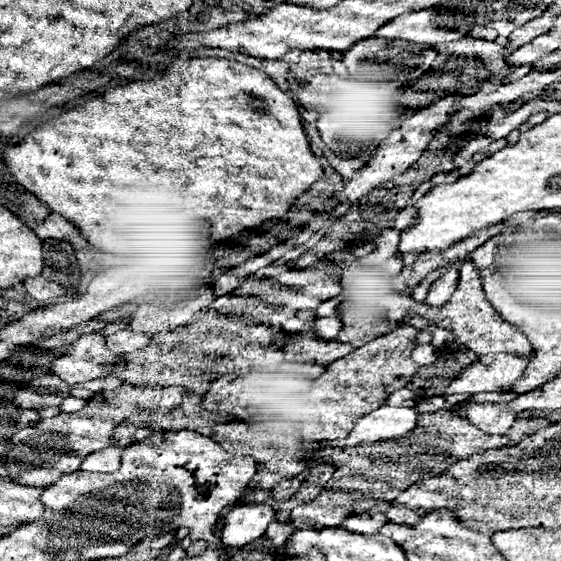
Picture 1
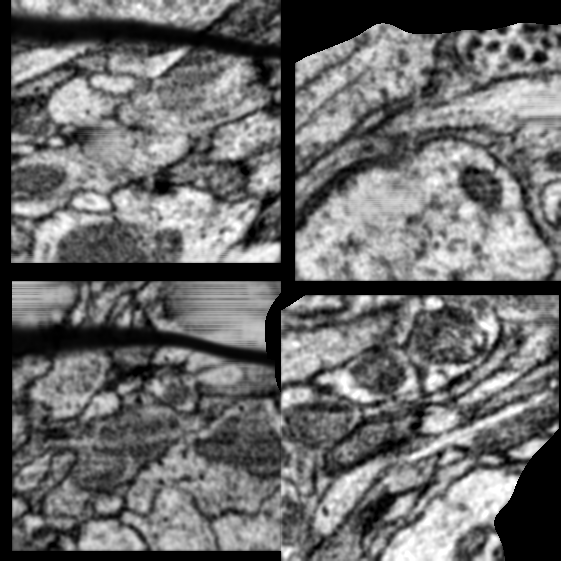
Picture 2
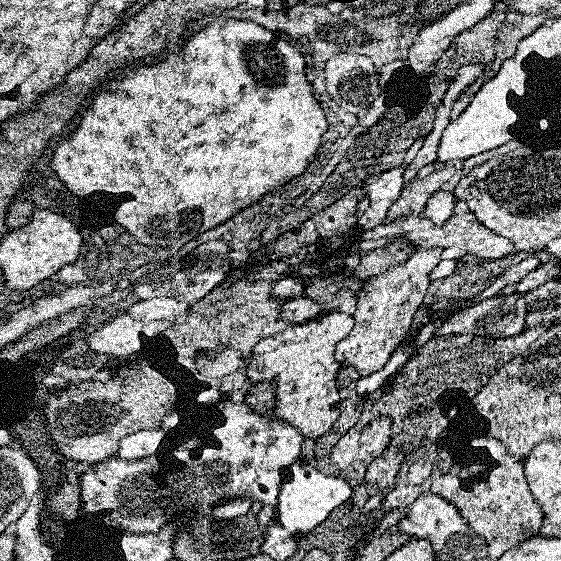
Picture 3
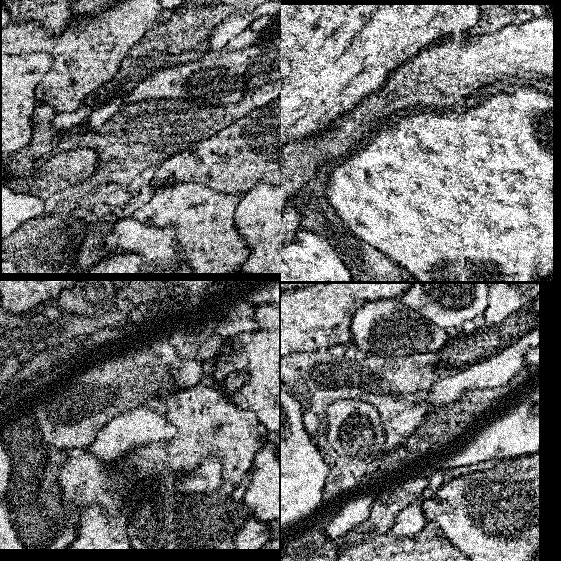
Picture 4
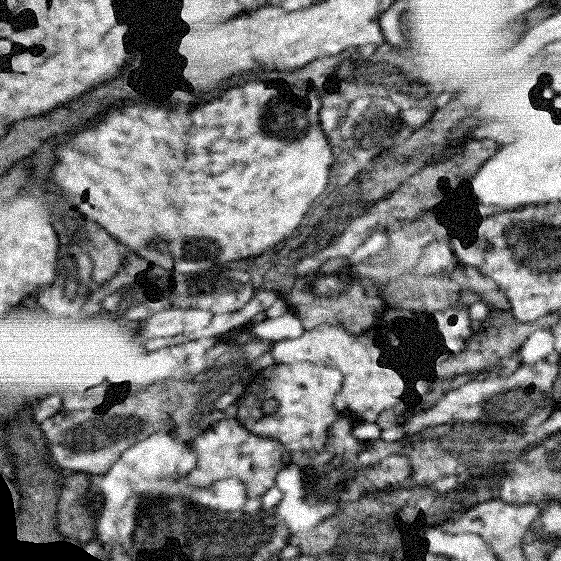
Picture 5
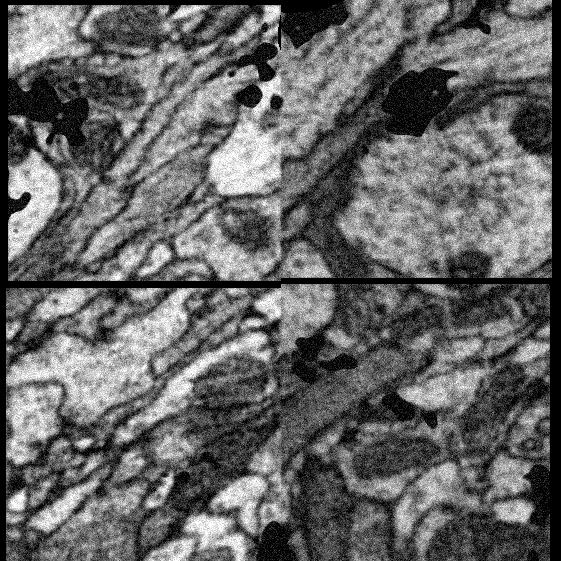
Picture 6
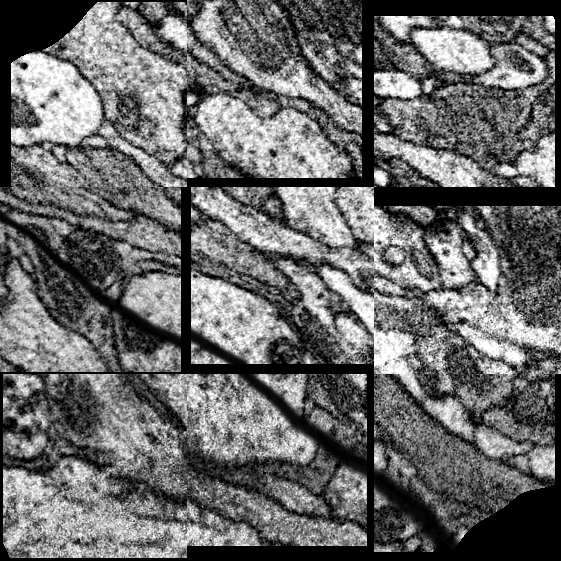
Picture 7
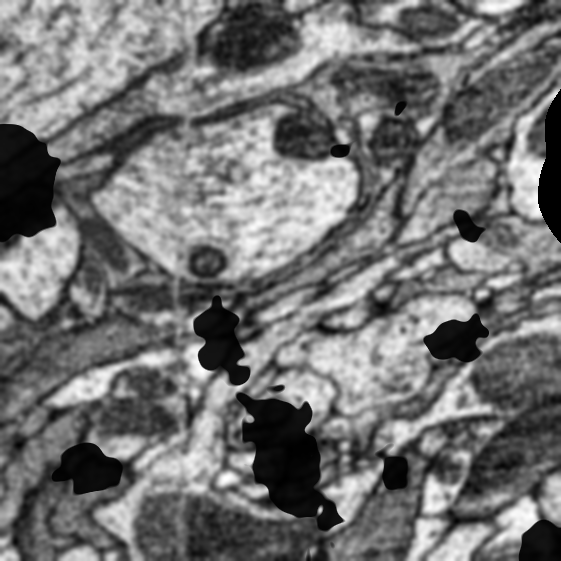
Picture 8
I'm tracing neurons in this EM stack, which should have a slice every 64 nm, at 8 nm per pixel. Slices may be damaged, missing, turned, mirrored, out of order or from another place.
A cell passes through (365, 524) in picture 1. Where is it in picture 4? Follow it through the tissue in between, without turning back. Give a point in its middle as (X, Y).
(121, 198)

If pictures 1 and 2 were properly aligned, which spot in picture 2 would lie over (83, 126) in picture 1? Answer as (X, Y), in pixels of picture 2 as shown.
(321, 219)

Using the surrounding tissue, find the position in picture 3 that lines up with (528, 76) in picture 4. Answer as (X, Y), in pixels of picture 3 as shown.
(241, 12)

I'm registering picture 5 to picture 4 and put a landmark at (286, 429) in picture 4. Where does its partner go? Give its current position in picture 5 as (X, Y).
(298, 124)

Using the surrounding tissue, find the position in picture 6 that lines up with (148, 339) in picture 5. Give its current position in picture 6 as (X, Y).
(421, 368)

